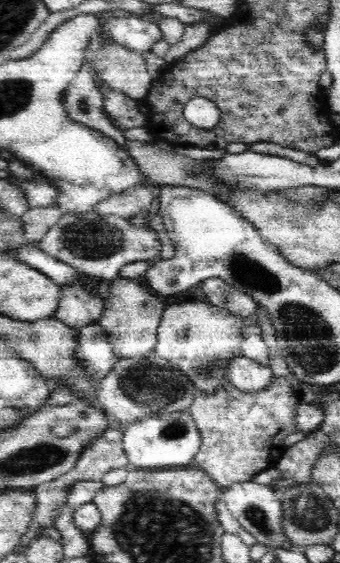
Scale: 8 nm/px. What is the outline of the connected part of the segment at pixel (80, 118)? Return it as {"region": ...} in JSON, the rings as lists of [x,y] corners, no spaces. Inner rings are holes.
{"region":[[[84,61],[75,79],[68,84],[63,110],[72,121],[100,131],[124,148],[127,143],[124,132],[114,127],[105,115],[104,98],[93,83],[94,74],[92,61]]]}

